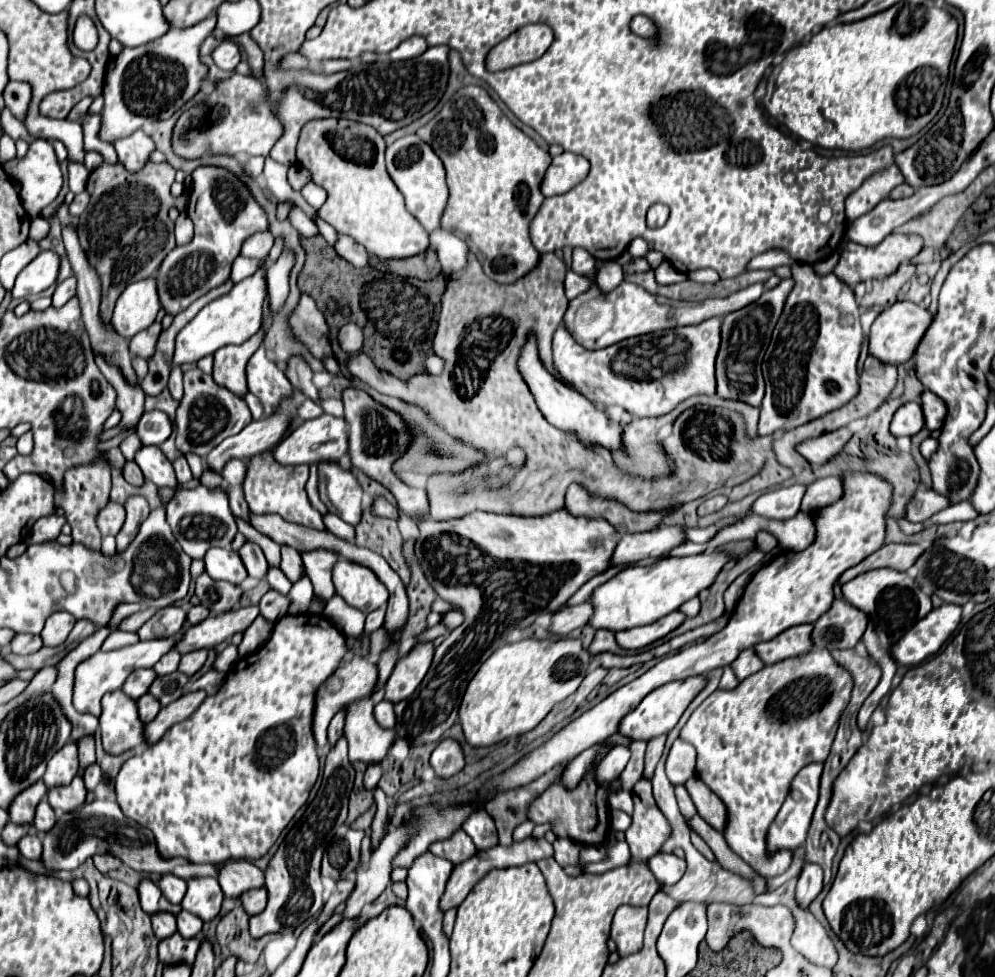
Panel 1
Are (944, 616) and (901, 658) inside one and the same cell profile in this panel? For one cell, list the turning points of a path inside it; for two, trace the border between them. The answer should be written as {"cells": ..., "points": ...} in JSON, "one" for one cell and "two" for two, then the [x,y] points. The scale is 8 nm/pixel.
{"cells":"one","points":[[935,642],[908,658]]}

